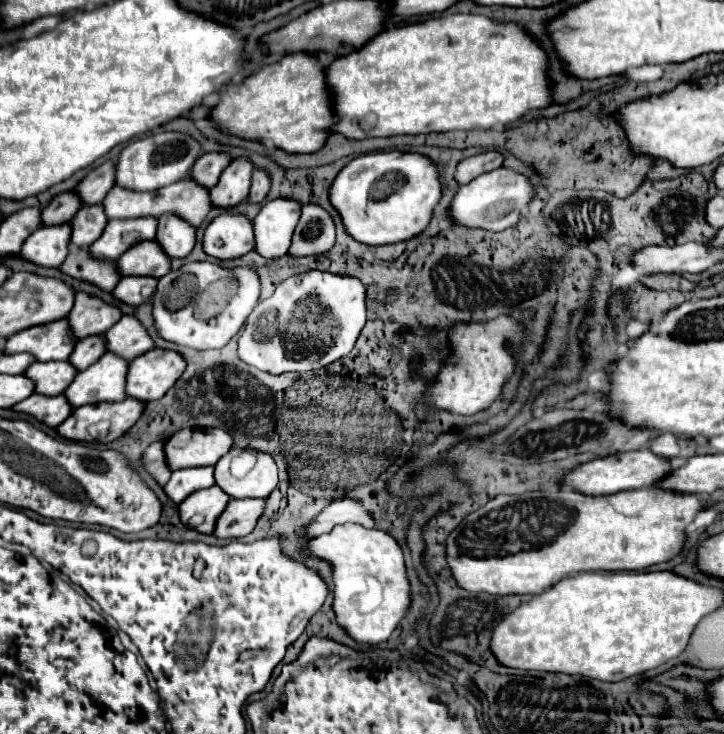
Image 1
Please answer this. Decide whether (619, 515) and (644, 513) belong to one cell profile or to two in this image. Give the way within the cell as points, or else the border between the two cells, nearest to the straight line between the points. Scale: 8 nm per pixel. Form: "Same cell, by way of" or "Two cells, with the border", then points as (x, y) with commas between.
Same cell, by way of (627, 522), (646, 517)

